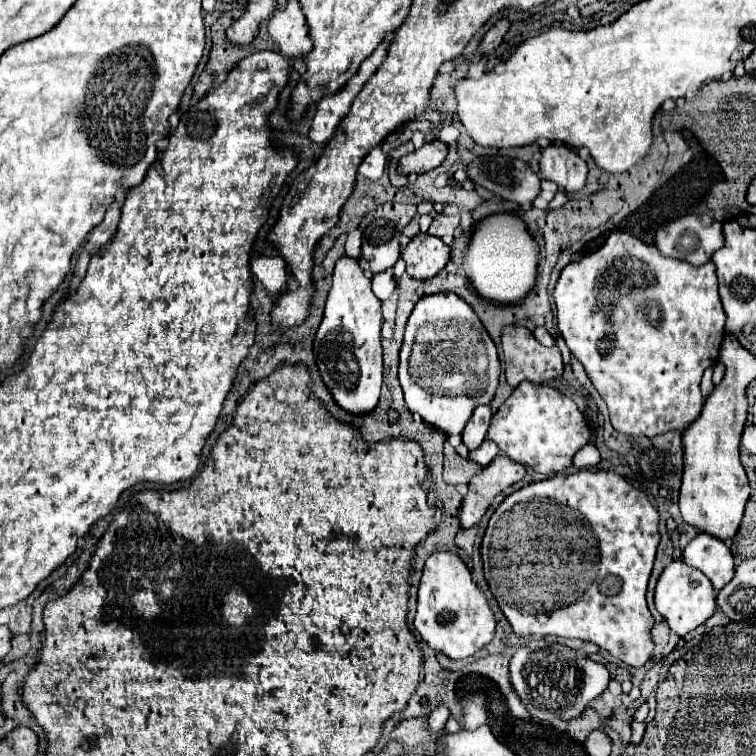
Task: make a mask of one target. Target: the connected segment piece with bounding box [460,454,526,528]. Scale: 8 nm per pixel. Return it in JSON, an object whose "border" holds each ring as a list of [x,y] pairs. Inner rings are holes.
{"border":[[[496,456],[480,474],[476,474],[470,480],[468,494],[462,500],[462,514],[460,524],[464,528],[472,528],[480,522],[492,500],[512,486],[514,482],[522,480],[526,474],[526,468],[518,462],[510,462],[506,456]]]}

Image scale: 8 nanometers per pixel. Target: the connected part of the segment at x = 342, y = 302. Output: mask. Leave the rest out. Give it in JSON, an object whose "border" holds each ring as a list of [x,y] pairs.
{"border":[[[342,256],[336,262],[332,288],[324,306],[324,318],[314,338],[314,356],[322,382],[330,390],[336,406],[356,416],[374,410],[380,400],[384,374],[380,328],[380,300],[370,288],[370,278],[366,278],[358,260]]]}

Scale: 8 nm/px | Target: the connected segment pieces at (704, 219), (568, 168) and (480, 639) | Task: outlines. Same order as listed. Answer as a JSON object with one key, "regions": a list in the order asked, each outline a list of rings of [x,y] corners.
{"regions":[[[[682,216],[656,232],[656,248],[662,256],[702,266],[724,244],[722,222],[710,216]]],[[[550,144],[542,148],[540,160],[540,176],[556,182],[566,192],[578,192],[586,184],[586,162],[576,154],[576,150],[568,146]]],[[[434,552],[428,556],[418,586],[418,610],[414,628],[432,650],[442,652],[450,660],[464,660],[492,640],[496,628],[494,614],[486,596],[472,582],[470,570],[458,554]]]]}

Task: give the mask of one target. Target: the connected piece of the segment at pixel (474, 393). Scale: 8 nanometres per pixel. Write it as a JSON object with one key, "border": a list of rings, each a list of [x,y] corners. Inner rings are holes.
{"border":[[[428,294],[420,298],[408,318],[404,344],[400,350],[400,384],[404,390],[404,400],[410,412],[420,414],[420,418],[444,434],[462,434],[472,412],[480,404],[488,404],[496,392],[500,376],[500,360],[494,342],[490,340],[480,318],[474,314],[472,306],[458,298],[458,294]]]}

